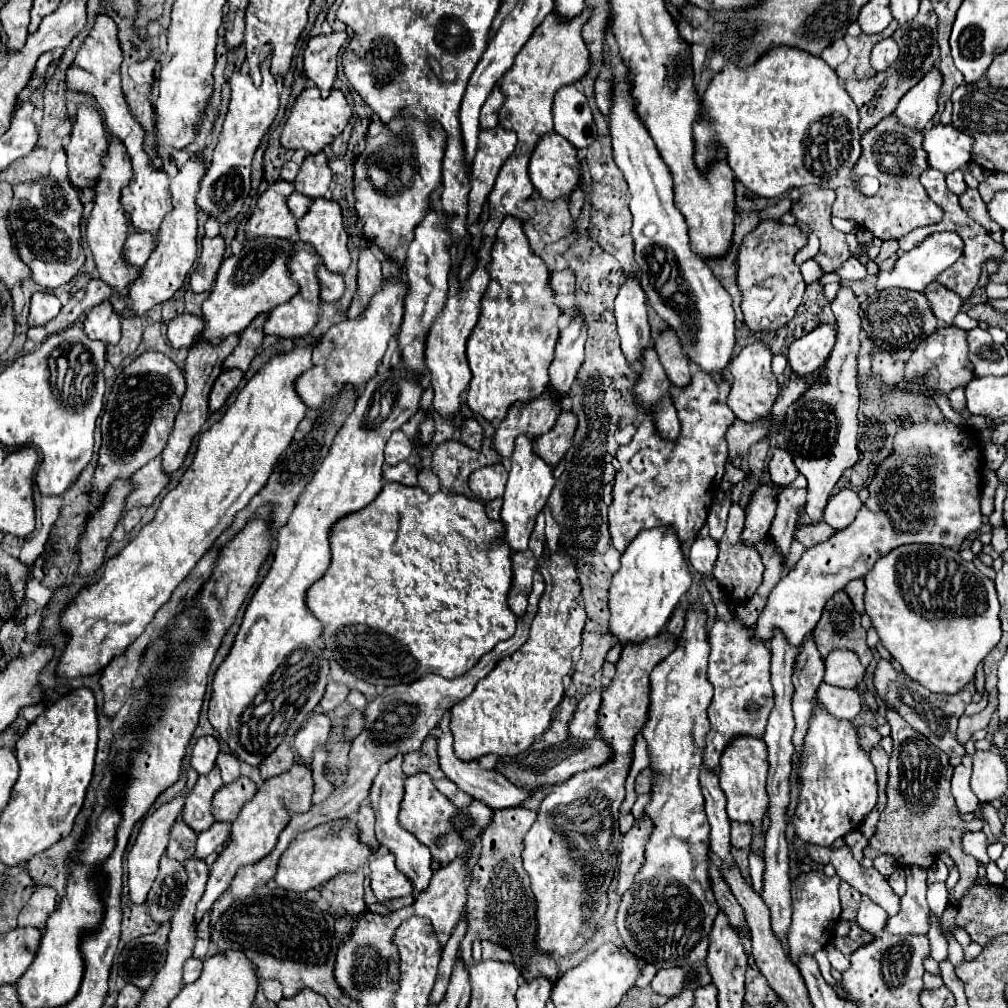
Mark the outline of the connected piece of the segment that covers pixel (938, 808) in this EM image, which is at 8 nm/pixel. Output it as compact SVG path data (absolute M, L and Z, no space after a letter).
M886 713L888 723L892 725L892 741L894 751L890 755L890 773L888 773L888 805L880 815L880 823L876 835L864 847L864 857L878 857L890 855L896 859L898 865L918 865L928 869L940 851L948 853L956 867L960 867L960 879L954 889L948 893L949 905L957 907L966 889L974 883L976 873L976 859L966 855L960 849L960 835L964 829L978 831L984 827L982 819L974 819L970 823L962 821L958 815L956 801L950 793L950 779L952 779L952 765L948 757L924 735L908 727L908 723L896 713Z

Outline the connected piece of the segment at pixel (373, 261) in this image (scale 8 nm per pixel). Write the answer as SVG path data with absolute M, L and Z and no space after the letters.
M370 247L360 249L360 259L358 259L358 287L356 295L350 303L348 317L358 317L364 307L368 307L368 301L372 293L382 285L382 271L380 271L380 259Z

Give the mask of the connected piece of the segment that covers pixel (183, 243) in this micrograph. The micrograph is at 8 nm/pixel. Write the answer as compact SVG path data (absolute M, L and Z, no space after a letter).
M198 157L198 159L186 161L180 167L178 175L170 181L174 209L162 221L158 247L152 251L152 255L146 261L146 265L142 267L138 279L132 283L128 295L126 297L114 295L110 299L110 303L112 303L114 311L118 311L118 315L124 315L126 309L130 309L132 315L144 315L154 305L168 301L182 287L186 275L192 271L192 265L196 261L196 213L198 213L196 211L196 193L200 189L200 179L204 177L204 173L206 173L206 165Z

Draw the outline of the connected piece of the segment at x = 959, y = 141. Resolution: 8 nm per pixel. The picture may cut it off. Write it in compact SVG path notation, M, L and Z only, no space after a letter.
M934 125L930 131L924 131L924 149L928 153L930 167L952 173L962 169L970 161L972 137L960 133L952 125Z

